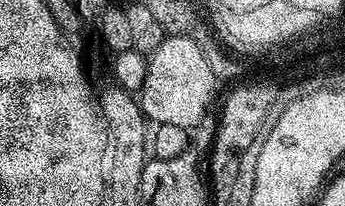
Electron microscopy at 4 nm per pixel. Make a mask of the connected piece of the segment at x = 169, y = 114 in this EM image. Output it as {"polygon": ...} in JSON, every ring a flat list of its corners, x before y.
{"polygon":[[168,35,148,57,146,83,138,94,140,110,149,122,156,125,171,123,192,131,208,113,216,93,216,73,209,56,204,55,192,35]]}

